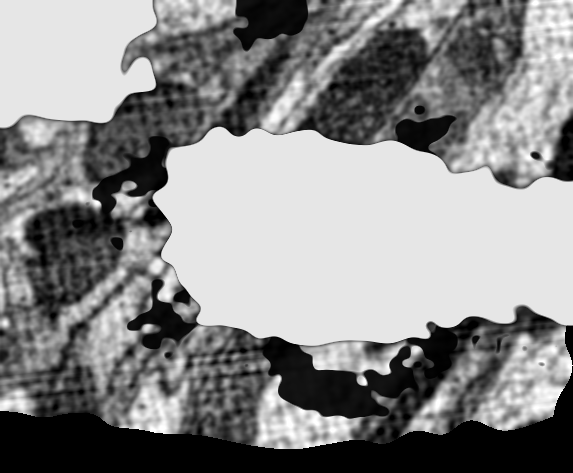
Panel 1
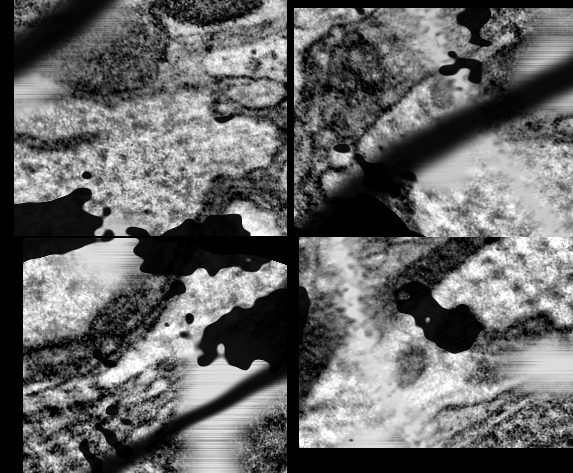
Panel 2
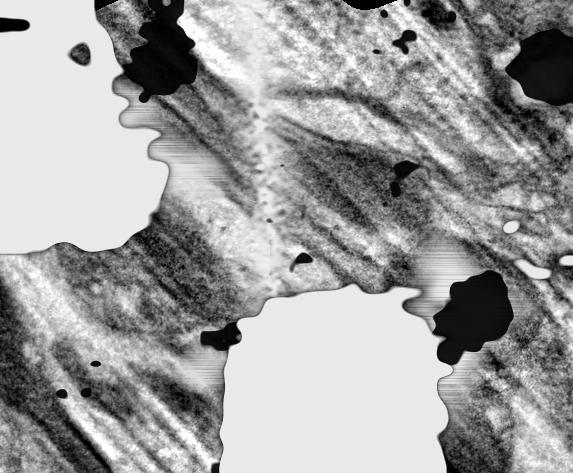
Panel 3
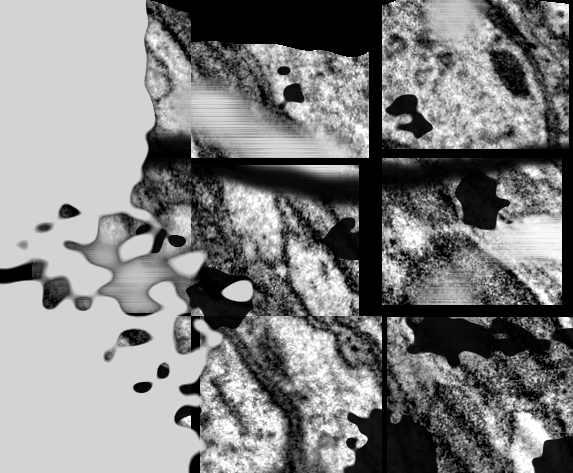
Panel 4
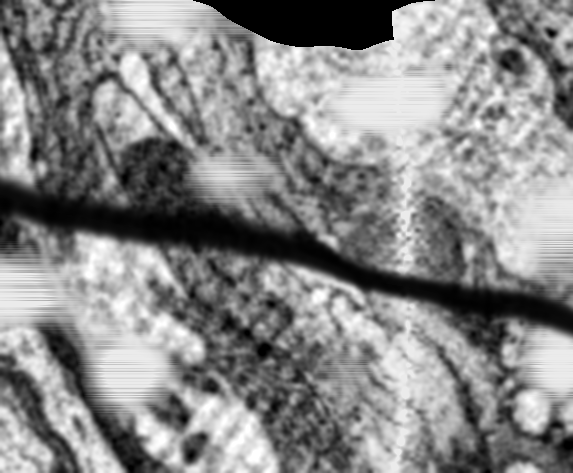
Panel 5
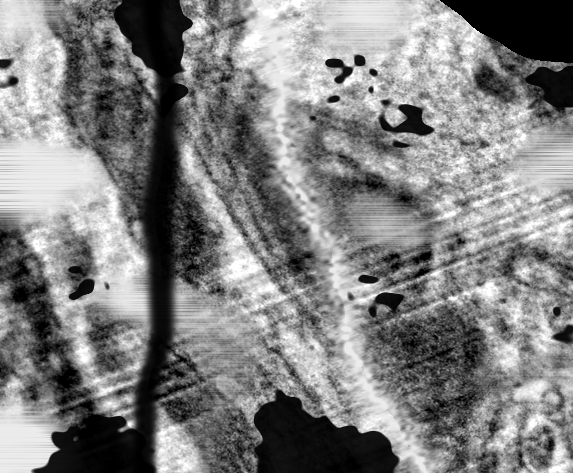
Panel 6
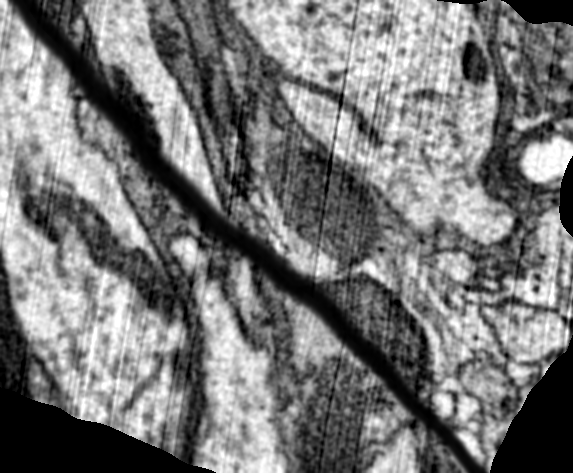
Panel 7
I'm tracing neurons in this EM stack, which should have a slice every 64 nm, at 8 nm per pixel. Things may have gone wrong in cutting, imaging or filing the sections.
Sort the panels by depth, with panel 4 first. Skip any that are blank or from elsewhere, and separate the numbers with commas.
4, 3, 7, 2, 6, 1, 5

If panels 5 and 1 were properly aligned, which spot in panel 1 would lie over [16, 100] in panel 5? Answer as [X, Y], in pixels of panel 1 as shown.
[539, 4]

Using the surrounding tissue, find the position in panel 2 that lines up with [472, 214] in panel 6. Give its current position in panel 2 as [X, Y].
[186, 113]

